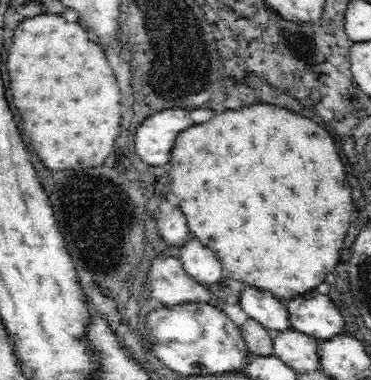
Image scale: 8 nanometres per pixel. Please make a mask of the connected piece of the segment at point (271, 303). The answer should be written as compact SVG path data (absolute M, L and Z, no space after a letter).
M247 287L239 297L239 304L249 318L259 321L269 332L292 329L287 304L270 291Z

